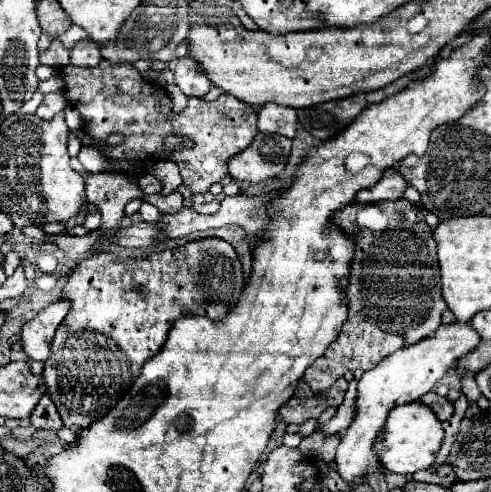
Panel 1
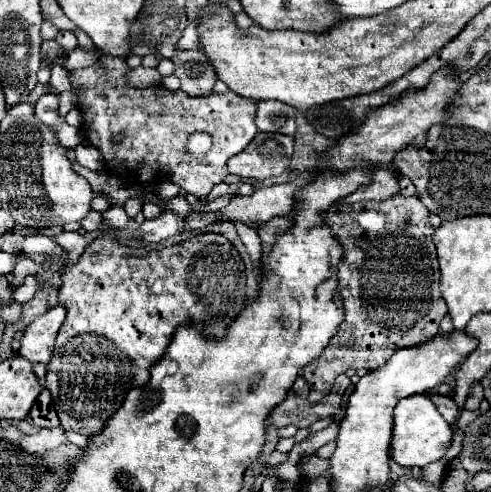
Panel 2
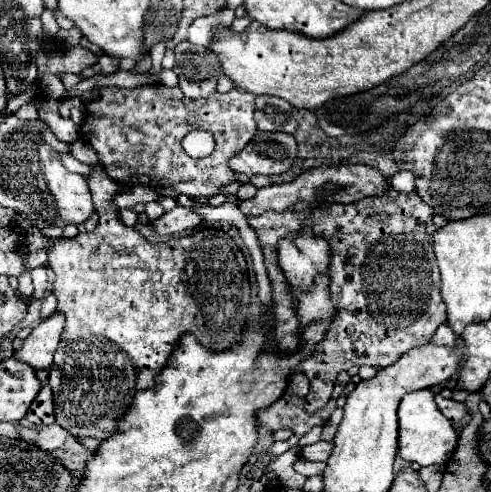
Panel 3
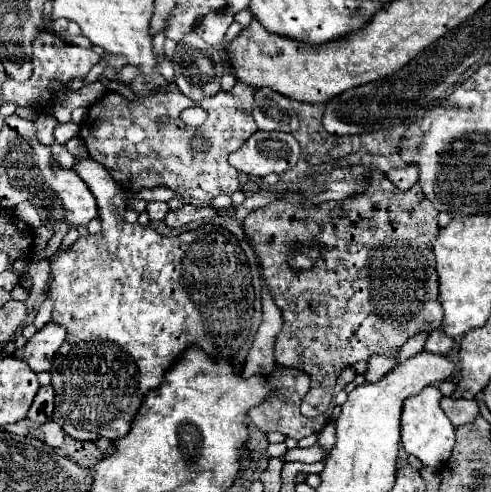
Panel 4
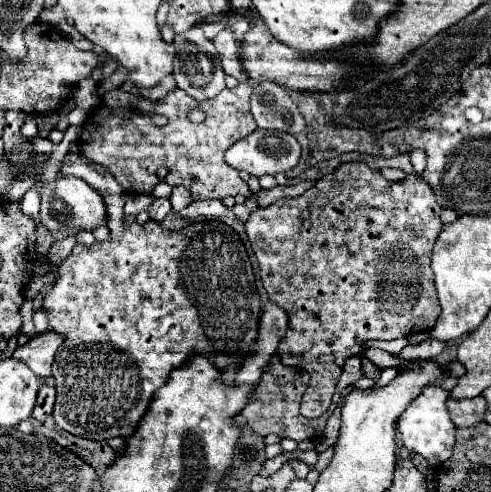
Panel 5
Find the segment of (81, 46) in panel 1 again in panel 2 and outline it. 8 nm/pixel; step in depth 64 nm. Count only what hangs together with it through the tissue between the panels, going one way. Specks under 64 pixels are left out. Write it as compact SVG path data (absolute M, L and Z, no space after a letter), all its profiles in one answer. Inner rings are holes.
M76 48L74 52L70 52L70 54L66 54L66 60L64 60L64 68L68 68L68 70L76 70L76 68L86 68L86 66L92 66L92 64L96 64L96 60L100 58L100 54L98 52L88 52L88 50L84 50L84 48Z

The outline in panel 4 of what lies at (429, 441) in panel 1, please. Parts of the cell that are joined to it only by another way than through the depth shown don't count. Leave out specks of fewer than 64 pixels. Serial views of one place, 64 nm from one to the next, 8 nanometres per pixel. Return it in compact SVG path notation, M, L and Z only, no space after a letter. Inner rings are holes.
M426 386L420 394L404 400L402 406L402 448L408 456L418 458L424 466L442 466L454 448L454 426L440 408L440 390Z

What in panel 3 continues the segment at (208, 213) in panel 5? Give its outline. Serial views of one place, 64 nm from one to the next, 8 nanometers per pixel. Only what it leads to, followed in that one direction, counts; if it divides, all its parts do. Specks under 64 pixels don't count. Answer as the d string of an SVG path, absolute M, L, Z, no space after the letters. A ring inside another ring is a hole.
M176 206L170 212L164 212L158 220L150 222L152 228L160 234L160 236L170 236L170 234L180 234L186 228L194 228L200 224L200 216L196 216L194 212L186 210L184 206Z

